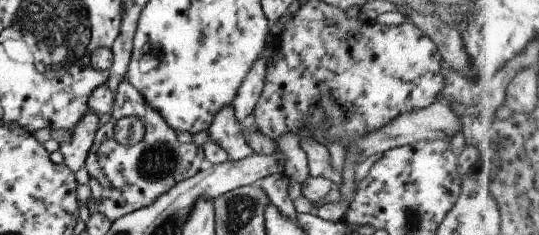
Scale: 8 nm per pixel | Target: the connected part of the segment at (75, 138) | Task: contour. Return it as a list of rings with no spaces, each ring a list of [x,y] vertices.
[[[84,114],[71,129],[68,140],[58,144],[58,151],[63,157],[63,164],[74,173],[84,166],[87,151],[93,144],[93,137],[99,128],[97,114]]]

